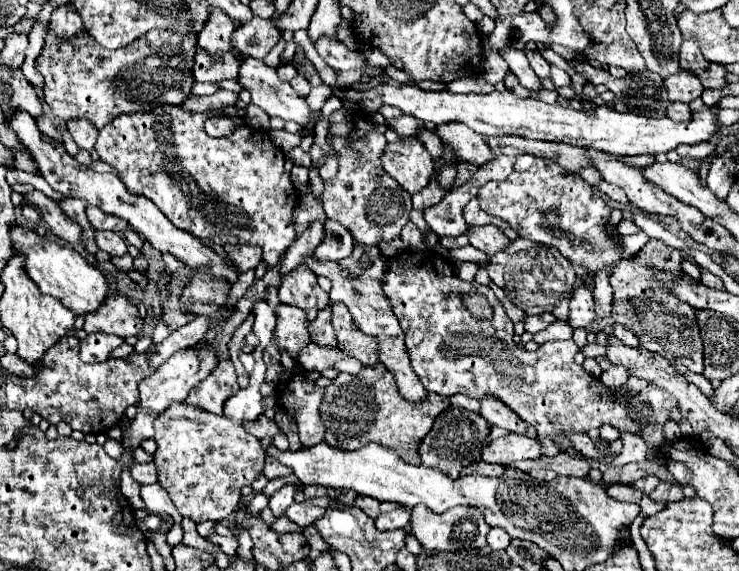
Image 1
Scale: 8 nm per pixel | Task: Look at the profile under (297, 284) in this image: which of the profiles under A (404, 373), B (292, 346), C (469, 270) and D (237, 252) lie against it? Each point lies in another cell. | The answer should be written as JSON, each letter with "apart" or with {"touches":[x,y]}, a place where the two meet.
{"A":{"touches":[310,269]},"B":{"touches":[297,307]},"C":"apart","D":"apart"}

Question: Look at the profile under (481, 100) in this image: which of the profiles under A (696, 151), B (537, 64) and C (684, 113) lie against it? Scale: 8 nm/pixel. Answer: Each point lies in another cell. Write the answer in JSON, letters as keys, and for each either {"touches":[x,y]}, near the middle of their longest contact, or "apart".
{"A":{"touches":[690,144]},"B":"apart","C":{"touches":[681,121]}}

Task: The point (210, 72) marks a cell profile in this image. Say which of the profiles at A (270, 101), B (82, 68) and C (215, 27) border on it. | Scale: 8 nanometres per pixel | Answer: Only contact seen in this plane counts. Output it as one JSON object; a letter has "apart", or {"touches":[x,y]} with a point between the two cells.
{"A":{"touches":[239,67]},"B":{"touches":[193,65]},"C":{"touches":[211,54]}}

